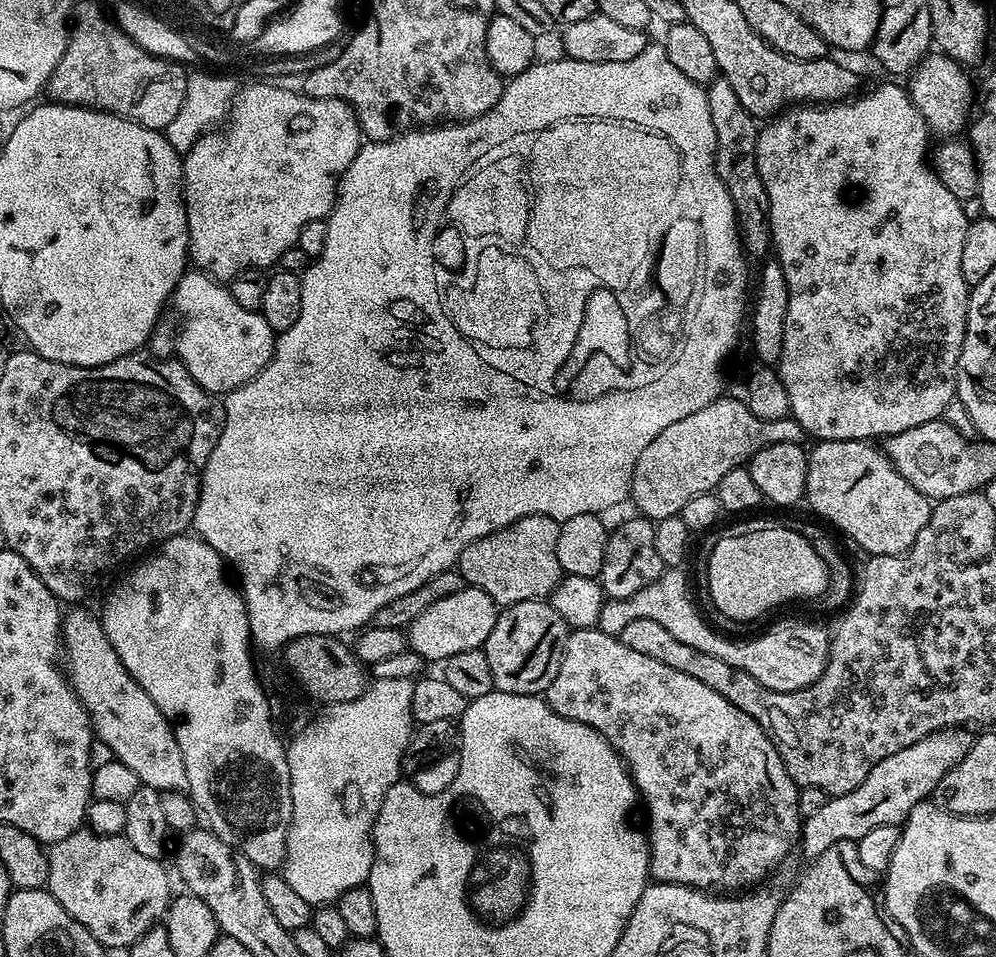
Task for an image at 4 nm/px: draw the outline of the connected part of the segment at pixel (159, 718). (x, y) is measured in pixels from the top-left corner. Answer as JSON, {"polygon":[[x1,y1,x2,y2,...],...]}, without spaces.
{"polygon":[[84,606,73,608,76,608,73,612,65,611,62,616,62,656,66,661,66,675,72,689,92,719,95,739,106,742,113,757,130,766,134,774,138,774,143,787,161,790,187,789,186,762,182,762,182,750,178,750,178,738,172,729,172,721,165,718,154,702,150,702,150,694,146,694,146,690,142,690,142,686,134,682,126,666,122,666,122,658,118,658,114,646,110,646,110,638,106,638,106,630,102,630,99,615,92,613,91,616]]}

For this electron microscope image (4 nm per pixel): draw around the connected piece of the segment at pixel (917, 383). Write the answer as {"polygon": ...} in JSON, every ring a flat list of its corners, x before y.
{"polygon":[[880,84,873,92,866,92,853,95,846,100,837,100,831,104,808,102,803,106,793,106,771,117,765,123,768,125,765,128,763,125,756,134,756,165,758,166,758,174,762,178,762,186,766,186,766,194,768,195,768,225,772,231,772,248,774,249,775,259,779,260,782,266,782,274,786,274,786,286,790,294,790,306,786,310,786,330,784,331,778,371,782,386,786,386,786,394,790,398,788,411,792,419,804,427,805,433,809,437,816,436,812,438,817,441,866,440,872,442,877,439,875,436,887,438,894,434,902,434,902,430,914,430,914,426,922,426,922,422,941,419,945,415,948,404,954,400,956,395,956,367,958,366,958,358,966,334,966,322,968,321,970,286,966,282,966,278,962,278,962,242,966,242,966,230,970,222,966,218,966,214,963,213,961,200,954,198,954,194,950,194,950,190,946,190,946,186,942,186,942,182,938,182,936,173,932,171,931,163,926,159,930,152,930,144,928,148,929,126,919,110,915,108,907,87,901,86,899,88,896,84]]}

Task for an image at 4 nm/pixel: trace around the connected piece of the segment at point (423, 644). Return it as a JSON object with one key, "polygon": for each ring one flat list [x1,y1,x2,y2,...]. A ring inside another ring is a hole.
{"polygon":[[465,586,458,594,450,594,450,598,442,598,442,602,434,602,430,610,418,614,414,622,406,629,406,644,425,662,442,662,450,658,450,654,459,654,462,650,483,648,486,638,490,638,490,630,494,630,494,622,498,605,492,601,490,594,482,590]]}

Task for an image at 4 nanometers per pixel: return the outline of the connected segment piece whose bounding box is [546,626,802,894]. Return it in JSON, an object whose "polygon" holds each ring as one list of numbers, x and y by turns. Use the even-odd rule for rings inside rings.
{"polygon":[[598,626,595,628,573,628,569,631,564,649,562,650,562,662,558,666,558,674,550,682,546,693,548,705,562,718,570,718,574,722,582,722,598,734,602,734,610,742,610,746,624,761,628,773,632,776,632,781,636,783,636,791,639,799,648,807,648,824,646,823,646,835,648,837,648,871,653,881,661,884,681,884,691,888,701,888,704,892,713,894,732,894,737,890,748,890,759,885,784,859,788,856,788,851,800,839,802,827,802,817,798,810,798,794,800,788,790,778,786,766,780,757,780,751,776,749,776,744,772,741,771,735,750,718,738,706,726,702,722,694,710,690,710,686,705,686,698,682,698,678,690,678,690,674,682,674,679,670,674,670,671,666,662,666,662,662,657,662,655,658,646,658,643,654,638,654,630,650,627,646,622,646,619,636,611,636,602,631]]}

